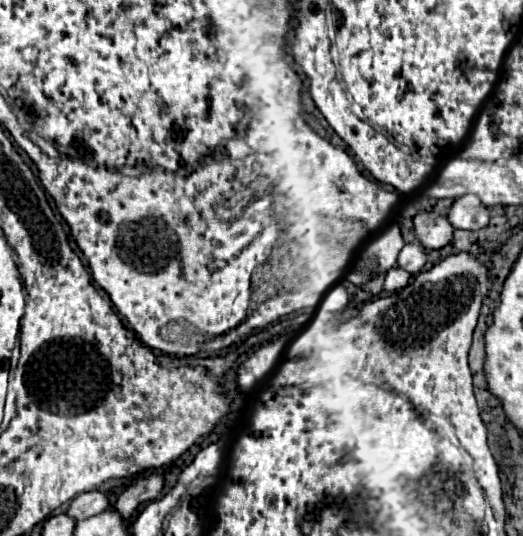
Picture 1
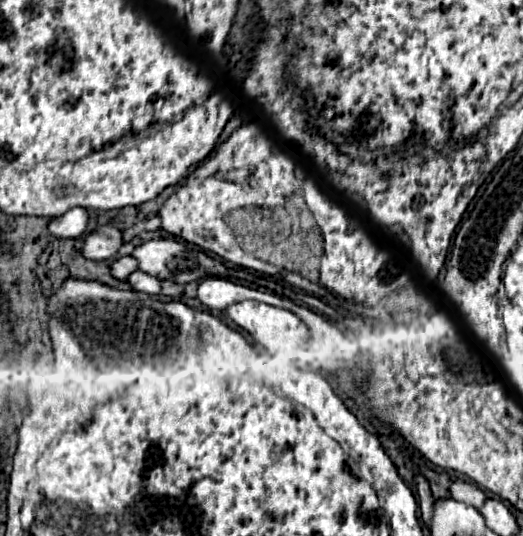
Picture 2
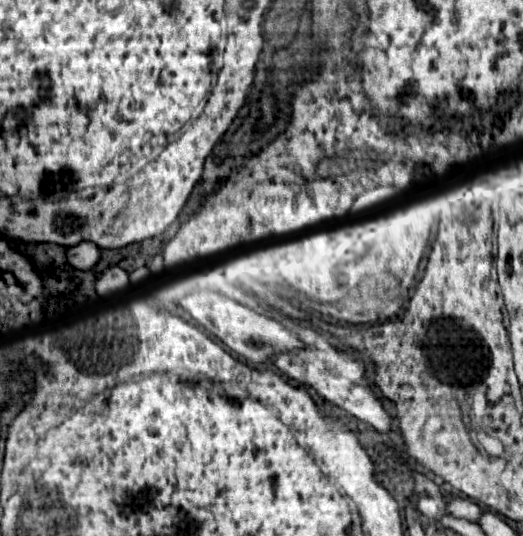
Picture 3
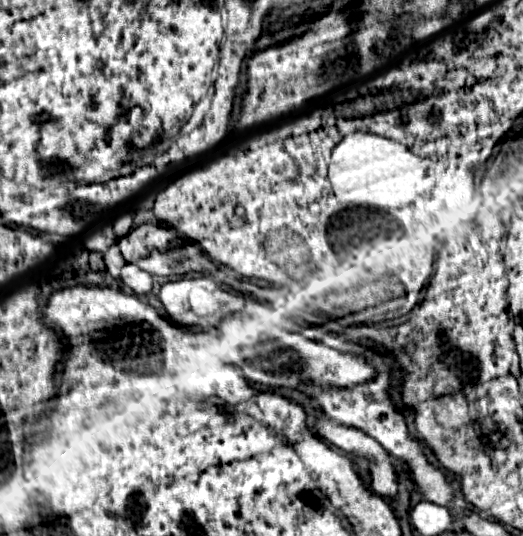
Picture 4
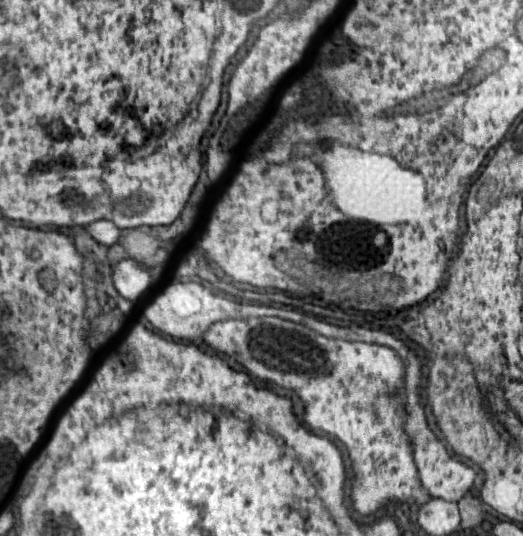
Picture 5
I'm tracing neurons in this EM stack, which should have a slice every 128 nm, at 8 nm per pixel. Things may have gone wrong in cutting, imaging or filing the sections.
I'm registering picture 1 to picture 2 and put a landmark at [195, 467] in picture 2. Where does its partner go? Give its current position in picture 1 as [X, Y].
[303, 467]

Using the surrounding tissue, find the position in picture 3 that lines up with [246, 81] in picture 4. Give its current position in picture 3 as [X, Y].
[243, 81]

